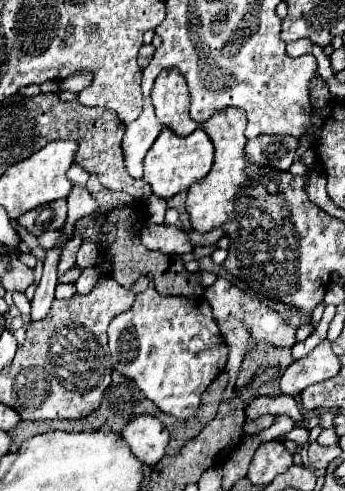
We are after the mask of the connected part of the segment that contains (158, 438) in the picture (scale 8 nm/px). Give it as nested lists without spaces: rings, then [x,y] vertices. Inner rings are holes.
[[[141,415],[133,419],[123,429],[123,439],[145,465],[155,465],[163,455],[169,443],[169,431],[151,415]]]

